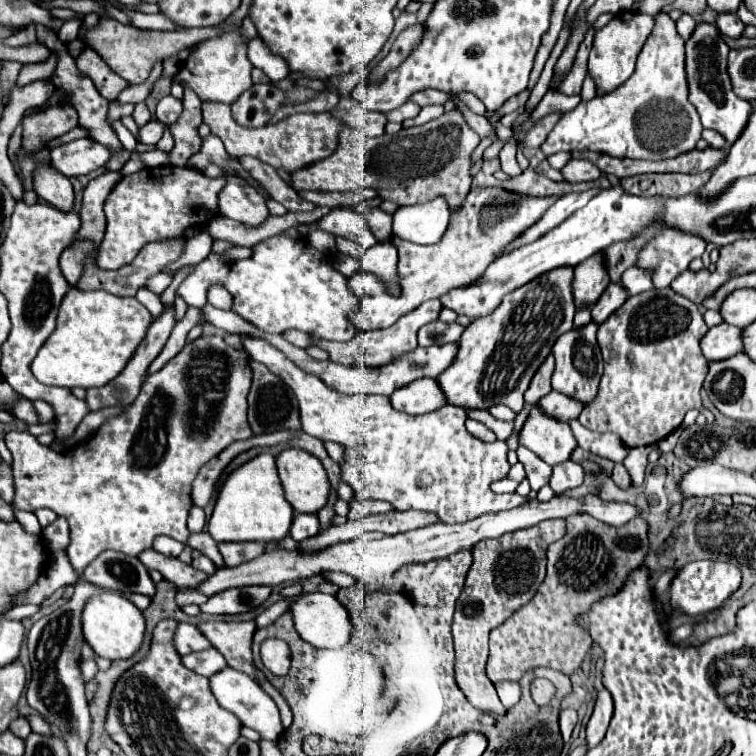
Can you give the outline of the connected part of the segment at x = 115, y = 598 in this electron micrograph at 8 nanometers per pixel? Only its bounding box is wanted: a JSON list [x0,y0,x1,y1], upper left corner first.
[81,592,145,660]

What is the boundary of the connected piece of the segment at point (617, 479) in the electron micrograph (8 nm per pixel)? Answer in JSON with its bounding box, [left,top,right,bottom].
[611,464,631,490]

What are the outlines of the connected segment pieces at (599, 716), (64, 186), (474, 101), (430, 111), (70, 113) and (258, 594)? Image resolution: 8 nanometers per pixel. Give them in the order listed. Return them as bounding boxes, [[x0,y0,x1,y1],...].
[[587,688,613,748],[33,164,75,212],[459,94,487,114],[403,106,443,126],[21,104,77,154],[201,586,271,614]]

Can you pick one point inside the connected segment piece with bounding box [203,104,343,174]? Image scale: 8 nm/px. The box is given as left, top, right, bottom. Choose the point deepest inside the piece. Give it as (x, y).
(299, 140)

